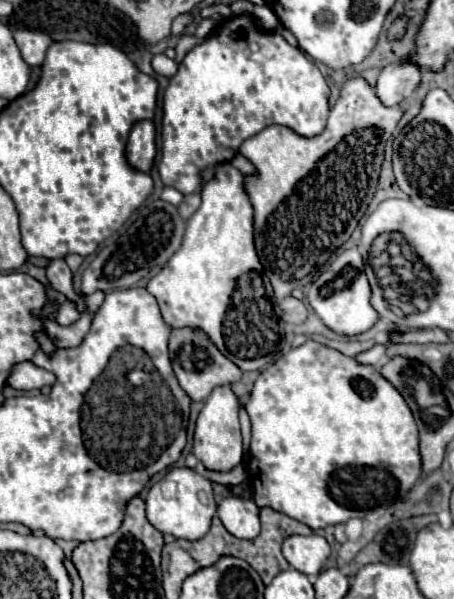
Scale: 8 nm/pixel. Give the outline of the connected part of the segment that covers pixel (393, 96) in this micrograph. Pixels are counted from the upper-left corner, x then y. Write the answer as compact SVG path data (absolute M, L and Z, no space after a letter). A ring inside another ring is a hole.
M398 60L382 70L374 90L378 98L382 98L384 106L396 106L414 92L420 82L420 74L422 70L418 66Z

